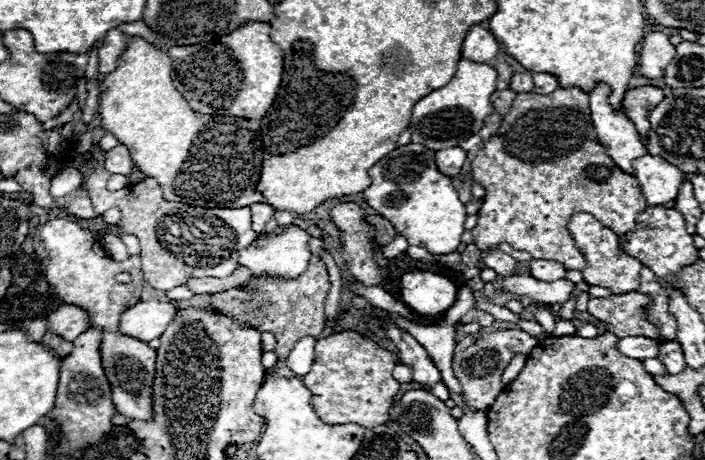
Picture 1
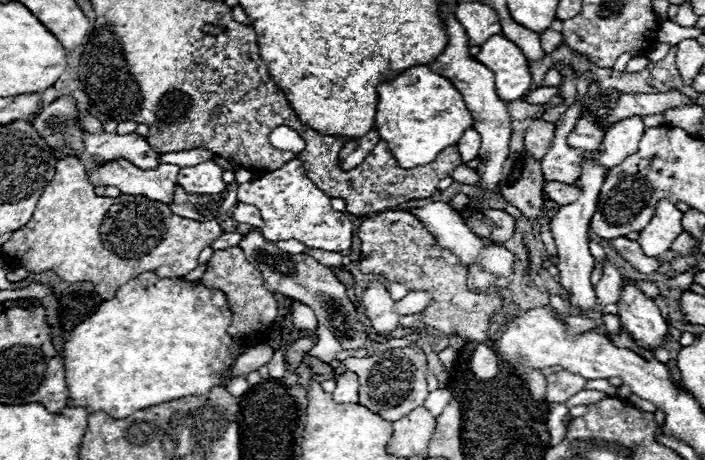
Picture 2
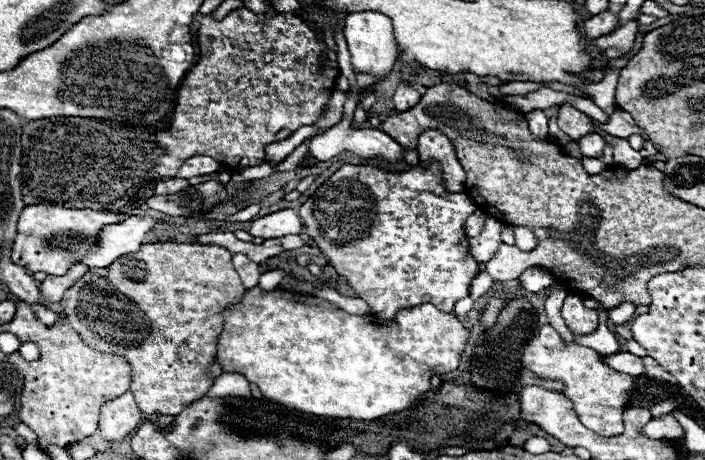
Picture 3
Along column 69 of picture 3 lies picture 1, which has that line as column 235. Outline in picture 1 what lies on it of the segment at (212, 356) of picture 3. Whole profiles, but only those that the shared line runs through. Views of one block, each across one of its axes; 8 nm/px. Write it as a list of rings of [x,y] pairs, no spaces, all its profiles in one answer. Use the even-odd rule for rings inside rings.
[[[312,256],[308,270],[294,280],[258,276],[254,284],[214,294],[212,310],[230,316],[238,324],[248,322],[258,332],[272,332],[278,340],[274,352],[278,354],[280,360],[286,360],[286,356],[290,354],[298,340],[302,340],[304,336],[318,336],[324,330],[324,300],[328,296],[328,290],[330,280],[326,266],[320,262],[320,258]]]

